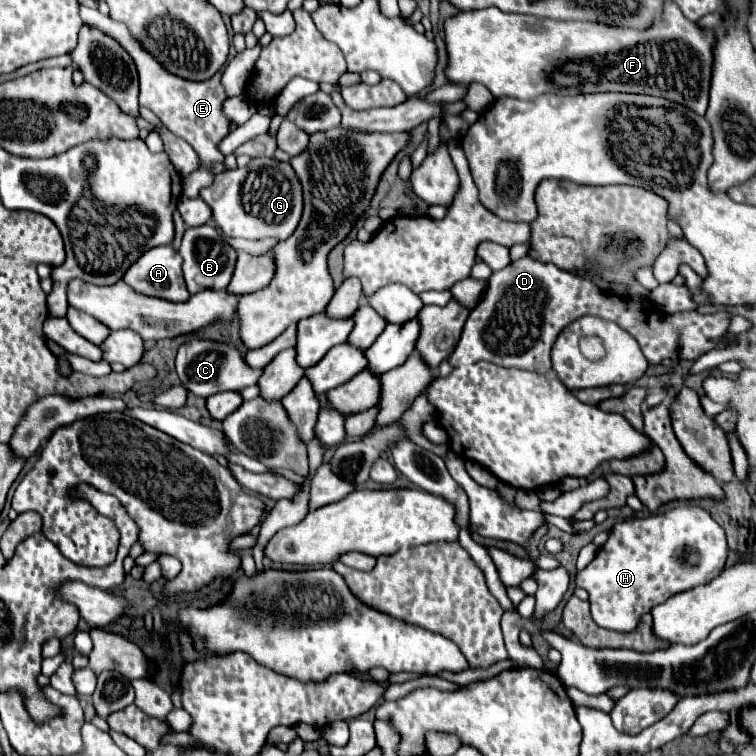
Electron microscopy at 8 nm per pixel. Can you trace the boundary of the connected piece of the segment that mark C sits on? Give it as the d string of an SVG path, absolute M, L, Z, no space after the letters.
M189 339L177 353L177 375L185 389L199 397L215 395L217 391L241 391L251 387L263 375L263 369L253 369L245 363L241 351L229 343L217 343L211 339Z

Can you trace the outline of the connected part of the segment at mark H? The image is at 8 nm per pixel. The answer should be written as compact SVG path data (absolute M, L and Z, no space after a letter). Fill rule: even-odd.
M679 505L665 513L657 513L645 519L631 519L615 523L609 531L607 543L599 549L597 557L581 571L575 573L577 587L589 593L591 617L593 621L611 631L629 633L639 625L641 615L649 613L655 605L665 603L671 595L685 589L709 583L725 567L727 559L727 539L721 525L701 507Z

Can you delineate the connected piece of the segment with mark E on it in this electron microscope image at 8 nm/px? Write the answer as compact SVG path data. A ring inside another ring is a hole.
M81 5L81 19L85 25L113 37L131 55L139 71L139 87L141 87L139 105L151 109L173 135L185 139L191 147L195 147L205 167L209 167L209 163L219 163L225 159L225 155L219 151L219 143L229 133L231 121L223 113L223 101L227 99L227 93L221 85L221 73L215 73L211 79L205 81L187 81L161 67L161 63L157 63L157 59L153 59L153 55L145 51L143 45L131 35L125 23L111 19L109 15L101 15L97 9L89 9L83 5Z

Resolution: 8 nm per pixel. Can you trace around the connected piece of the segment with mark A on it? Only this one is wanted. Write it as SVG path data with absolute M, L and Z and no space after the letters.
M171 245L153 247L129 267L123 281L137 293L147 297L159 297L173 303L189 299L189 291L181 273L181 255Z

